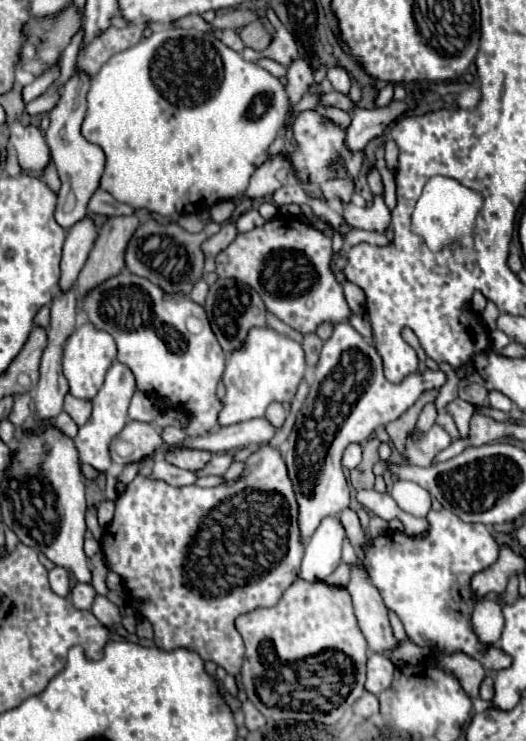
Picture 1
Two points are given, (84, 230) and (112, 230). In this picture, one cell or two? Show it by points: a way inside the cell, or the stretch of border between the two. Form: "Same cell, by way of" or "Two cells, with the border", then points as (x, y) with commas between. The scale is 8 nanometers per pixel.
Two cells, with the border (75, 287), (79, 273), (81, 272), (81, 269), (85, 266), (89, 253), (93, 250), (93, 245), (97, 240), (99, 230)

